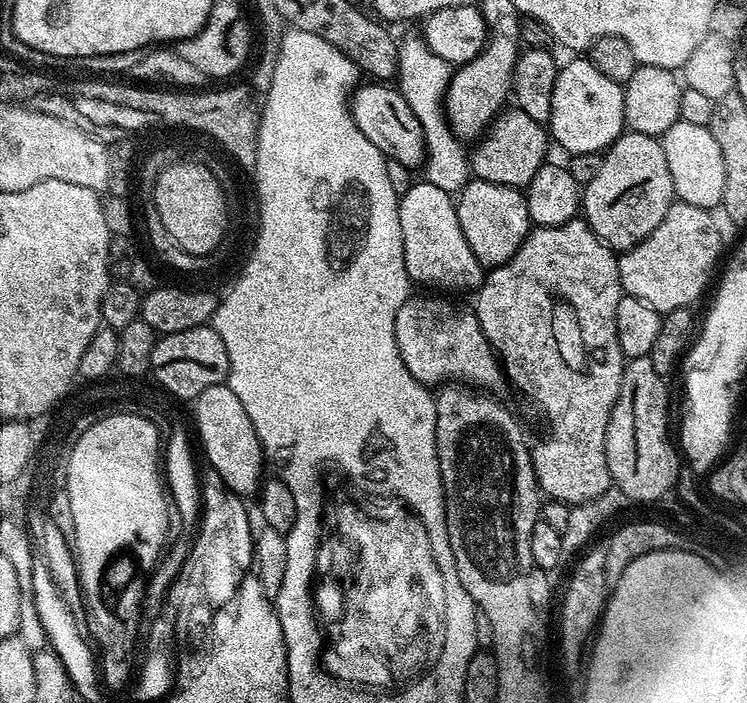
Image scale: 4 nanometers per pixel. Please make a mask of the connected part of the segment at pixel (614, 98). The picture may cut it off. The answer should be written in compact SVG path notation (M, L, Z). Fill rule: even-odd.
M587 58L561 63L548 100L546 128L555 147L565 148L572 156L603 153L626 128L623 87L606 78Z

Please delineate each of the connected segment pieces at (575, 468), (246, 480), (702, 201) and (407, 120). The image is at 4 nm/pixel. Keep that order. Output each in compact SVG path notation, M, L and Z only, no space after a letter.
M583 218L570 220L558 226L546 226L545 228L536 226L529 231L527 237L518 246L516 253L497 268L491 269L485 275L484 281L479 288L475 289L476 305L474 311L480 329L484 332L488 341L495 348L497 357L502 365L503 375L540 411L540 416L544 419L544 424L548 427L548 437L540 440L530 448L530 463L532 474L536 477L537 489L545 497L561 500L569 506L579 504L582 501L592 500L602 496L612 484L612 476L608 473L608 464L605 462L604 454L604 434L608 418L612 413L612 406L617 398L620 389L620 378L624 373L626 358L618 346L616 338L616 327L614 326L614 310L618 306L622 289L620 287L620 266L613 249L603 244L595 234L589 230L588 223Z
M227 383L210 386L210 390L202 390L202 394L196 396L194 407L196 432L200 435L200 444L204 447L207 463L218 472L230 491L241 498L255 497L265 475L263 472L266 457L254 430L254 422L250 422L250 414L246 414L242 402L238 402L234 390L230 390Z
M678 119L674 122L674 126L670 126L664 132L662 143L666 156L666 166L670 168L670 178L674 182L676 200L690 206L698 206L709 210L715 209L722 198L725 170L721 151L718 150L718 142L714 142L714 134L710 134L710 130L706 126L694 126L694 122Z
M384 82L367 83L361 83L350 96L350 111L358 130L362 130L362 134L370 138L374 146L378 146L385 158L397 160L410 170L419 169L424 163L425 148L423 128L414 111L410 110L398 87Z

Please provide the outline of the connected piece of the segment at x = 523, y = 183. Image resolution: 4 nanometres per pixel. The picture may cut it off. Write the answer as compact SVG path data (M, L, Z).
M509 107L501 111L484 134L471 145L471 175L478 180L523 190L528 187L530 178L546 163L547 156L544 155L548 152L548 144L550 148L550 136L541 121L530 118L530 114L521 108Z

